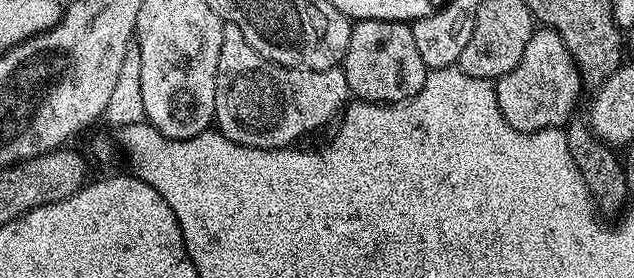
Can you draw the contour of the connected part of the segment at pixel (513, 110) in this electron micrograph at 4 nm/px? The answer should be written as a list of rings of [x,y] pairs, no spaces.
[[[539,27],[524,46],[524,58],[508,74],[499,76],[494,93],[500,114],[508,126],[521,132],[539,132],[549,128],[562,128],[575,115],[574,103],[578,91],[583,91],[582,77],[574,67],[570,51],[564,46],[560,34],[551,28]]]

